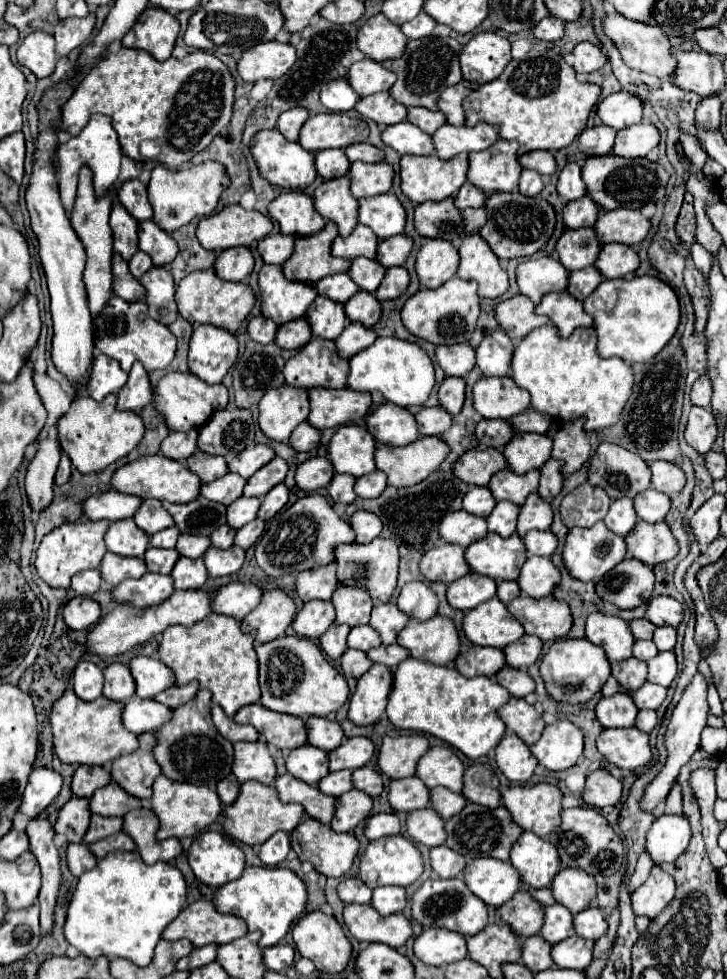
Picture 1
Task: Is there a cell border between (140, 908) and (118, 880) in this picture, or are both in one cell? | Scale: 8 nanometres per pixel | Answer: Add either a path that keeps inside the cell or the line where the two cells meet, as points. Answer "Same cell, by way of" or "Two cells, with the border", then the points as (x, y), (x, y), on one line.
Same cell, by way of (130, 891)

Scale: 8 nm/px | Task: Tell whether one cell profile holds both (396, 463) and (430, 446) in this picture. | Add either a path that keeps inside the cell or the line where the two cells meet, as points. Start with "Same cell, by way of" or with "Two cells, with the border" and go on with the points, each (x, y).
Same cell, by way of (416, 461)

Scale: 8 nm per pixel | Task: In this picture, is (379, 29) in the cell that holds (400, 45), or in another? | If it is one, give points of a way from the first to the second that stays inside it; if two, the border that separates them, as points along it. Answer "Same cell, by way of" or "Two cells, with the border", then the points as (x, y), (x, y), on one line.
Same cell, by way of (398, 46)

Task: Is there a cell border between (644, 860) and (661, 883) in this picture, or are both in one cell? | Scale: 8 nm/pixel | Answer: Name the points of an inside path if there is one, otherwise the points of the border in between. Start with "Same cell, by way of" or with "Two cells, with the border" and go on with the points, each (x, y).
Two cells, with the border (631, 892), (634, 892), (640, 885), (646, 882), (652, 867), (655, 866)

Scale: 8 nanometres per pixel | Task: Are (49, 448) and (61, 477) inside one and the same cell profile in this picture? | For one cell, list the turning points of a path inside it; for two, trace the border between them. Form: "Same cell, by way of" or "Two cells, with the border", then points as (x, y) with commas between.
Two cells, with the border (55, 484), (54, 477), (60, 459), (62, 458), (63, 452)

